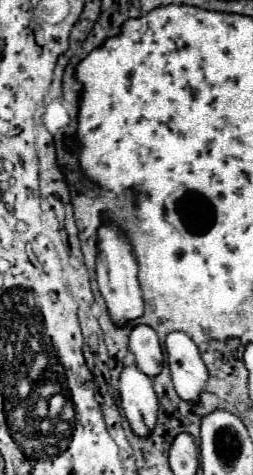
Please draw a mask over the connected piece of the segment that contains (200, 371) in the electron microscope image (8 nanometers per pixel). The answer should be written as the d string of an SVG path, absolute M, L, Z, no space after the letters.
M170 332L166 336L166 352L178 396L198 400L208 382L208 370L200 358L198 346L186 332Z

